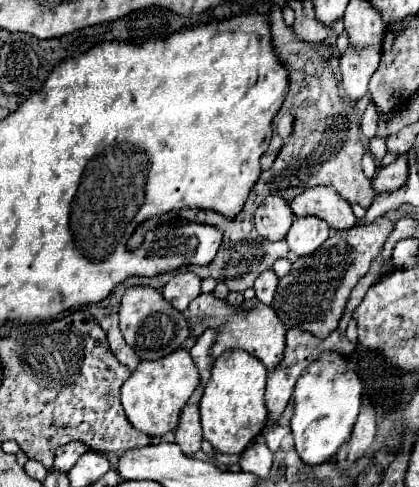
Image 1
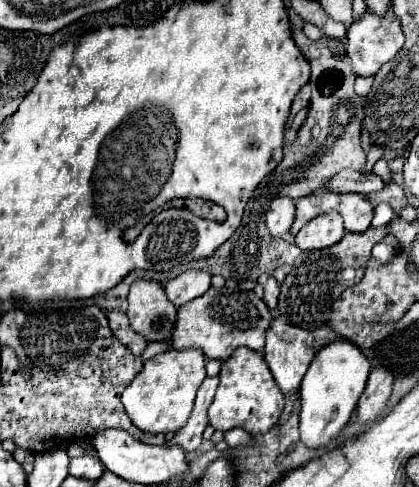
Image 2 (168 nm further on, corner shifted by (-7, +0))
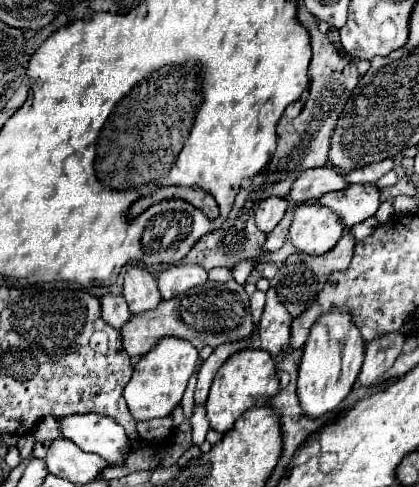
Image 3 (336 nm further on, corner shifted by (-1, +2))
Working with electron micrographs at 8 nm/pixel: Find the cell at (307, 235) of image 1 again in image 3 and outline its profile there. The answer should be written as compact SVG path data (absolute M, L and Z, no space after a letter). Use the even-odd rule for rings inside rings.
M299 204L289 228L291 244L305 254L325 254L343 234L341 218L321 204Z

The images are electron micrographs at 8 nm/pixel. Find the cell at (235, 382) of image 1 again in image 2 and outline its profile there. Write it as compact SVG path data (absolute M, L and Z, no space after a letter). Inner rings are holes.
M243 346L235 350L235 354L221 366L219 388L209 408L209 424L221 432L227 432L231 428L243 428L245 432L259 436L277 424L283 406L285 406L285 396L279 390L275 378L271 376L271 370L265 364L263 354L255 350L247 350Z

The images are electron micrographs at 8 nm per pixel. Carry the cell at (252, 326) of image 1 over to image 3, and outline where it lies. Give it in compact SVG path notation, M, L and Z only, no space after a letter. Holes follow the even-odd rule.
M207 280L205 284L191 288L181 296L175 296L171 300L161 300L161 304L151 312L131 316L129 324L125 324L125 328L121 330L121 336L123 336L123 348L129 356L143 356L165 336L185 338L193 346L203 350L205 346L217 348L225 342L245 340L253 334L253 330L255 324L253 316L249 316L249 296L245 292L245 286L237 284L235 280L229 282Z

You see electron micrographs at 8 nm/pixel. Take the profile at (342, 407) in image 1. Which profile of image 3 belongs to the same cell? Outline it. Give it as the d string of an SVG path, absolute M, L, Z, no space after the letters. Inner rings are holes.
M331 310L329 316L321 316L313 324L311 334L303 346L303 358L297 380L299 406L305 418L315 420L325 412L335 410L347 398L361 370L363 352L365 352L365 342L361 340L361 334L347 312Z

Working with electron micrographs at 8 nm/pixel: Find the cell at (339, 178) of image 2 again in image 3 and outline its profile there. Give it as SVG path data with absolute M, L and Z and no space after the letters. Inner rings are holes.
M331 166L311 168L311 170L305 170L293 182L289 200L293 204L303 204L303 202L311 202L311 200L315 200L315 198L319 198L319 196L323 196L327 192L343 190L347 186L349 186L349 182L345 180L345 174L337 172Z

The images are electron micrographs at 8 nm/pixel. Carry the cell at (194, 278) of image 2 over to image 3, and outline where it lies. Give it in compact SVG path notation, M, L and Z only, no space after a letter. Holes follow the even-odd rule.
M179 264L179 266L169 266L157 276L159 292L165 300L187 292L189 288L195 288L199 284L207 282L207 270L201 268L199 264Z

